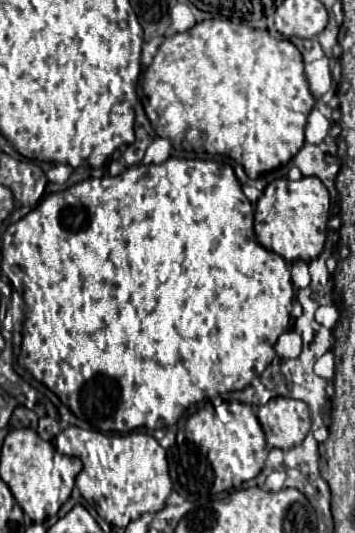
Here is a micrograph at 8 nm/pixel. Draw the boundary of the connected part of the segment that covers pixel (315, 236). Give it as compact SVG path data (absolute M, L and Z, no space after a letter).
M286 177L274 179L264 189L262 197L256 203L254 213L254 233L260 245L282 255L288 263L316 259L324 249L326 227L328 227L328 211L330 197L322 181L318 177L302 177L298 181L290 181Z

